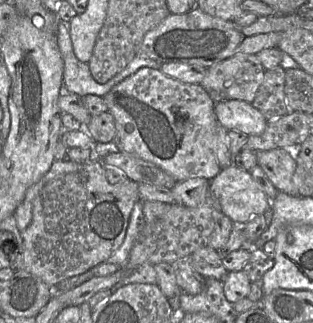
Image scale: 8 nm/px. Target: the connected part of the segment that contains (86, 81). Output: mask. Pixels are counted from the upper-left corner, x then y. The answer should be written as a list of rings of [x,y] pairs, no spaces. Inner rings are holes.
[[[60,20],[57,27],[57,43],[64,64],[63,91],[64,93],[75,93],[81,97],[90,94],[104,97],[115,85],[140,68],[159,69],[163,64],[135,55],[132,61],[121,72],[106,83],[100,84],[93,78],[88,62],[81,62],[75,55],[70,37],[69,22]]]

